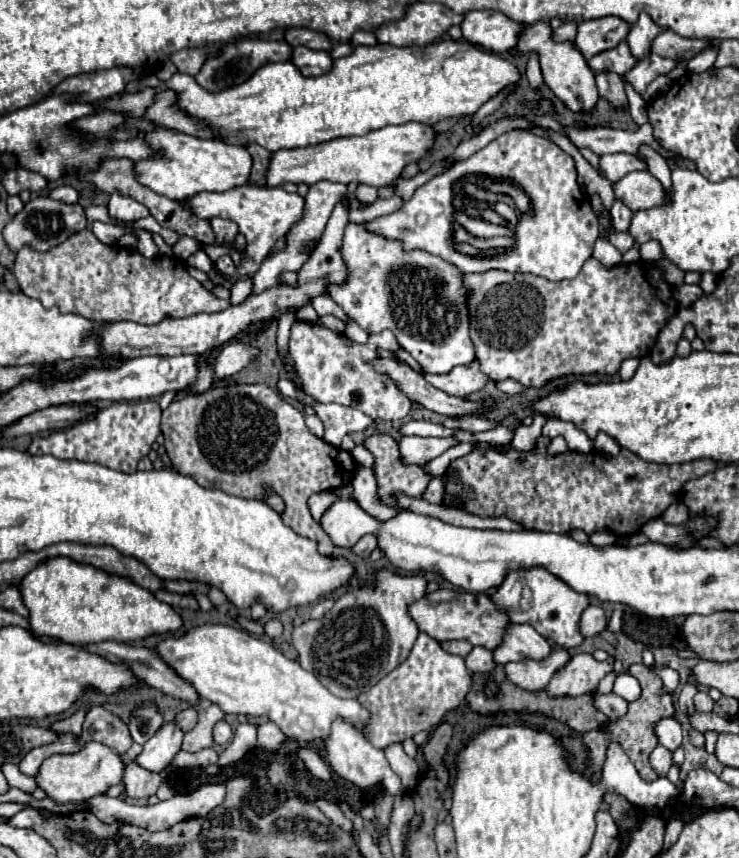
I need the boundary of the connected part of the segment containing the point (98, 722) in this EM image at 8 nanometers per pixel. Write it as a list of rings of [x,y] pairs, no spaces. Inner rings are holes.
[[[92,707],[86,713],[80,741],[82,743],[98,741],[98,743],[114,749],[118,755],[124,755],[130,749],[130,745],[134,743],[130,731],[128,731],[128,725],[114,713],[106,711],[104,707]]]

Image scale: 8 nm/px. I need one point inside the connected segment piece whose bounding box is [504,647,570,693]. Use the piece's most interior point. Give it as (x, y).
(529, 676)

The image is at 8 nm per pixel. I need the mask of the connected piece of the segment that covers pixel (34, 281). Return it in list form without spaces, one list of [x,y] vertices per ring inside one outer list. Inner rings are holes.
[[[90,229],[72,233],[64,243],[40,253],[24,245],[16,253],[14,275],[20,291],[42,301],[46,309],[58,305],[62,313],[76,313],[96,321],[134,321],[154,325],[168,317],[216,313],[230,305],[204,289],[178,257],[156,255],[146,259],[138,249],[104,245]]]

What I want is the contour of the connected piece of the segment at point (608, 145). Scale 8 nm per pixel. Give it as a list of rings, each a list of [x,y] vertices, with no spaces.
[[[646,123],[638,131],[620,131],[620,129],[578,129],[574,125],[562,125],[562,133],[578,147],[578,149],[592,149],[596,155],[606,153],[638,153],[642,143],[648,143],[664,157],[676,157],[670,151],[664,151],[654,135],[652,127]]]

